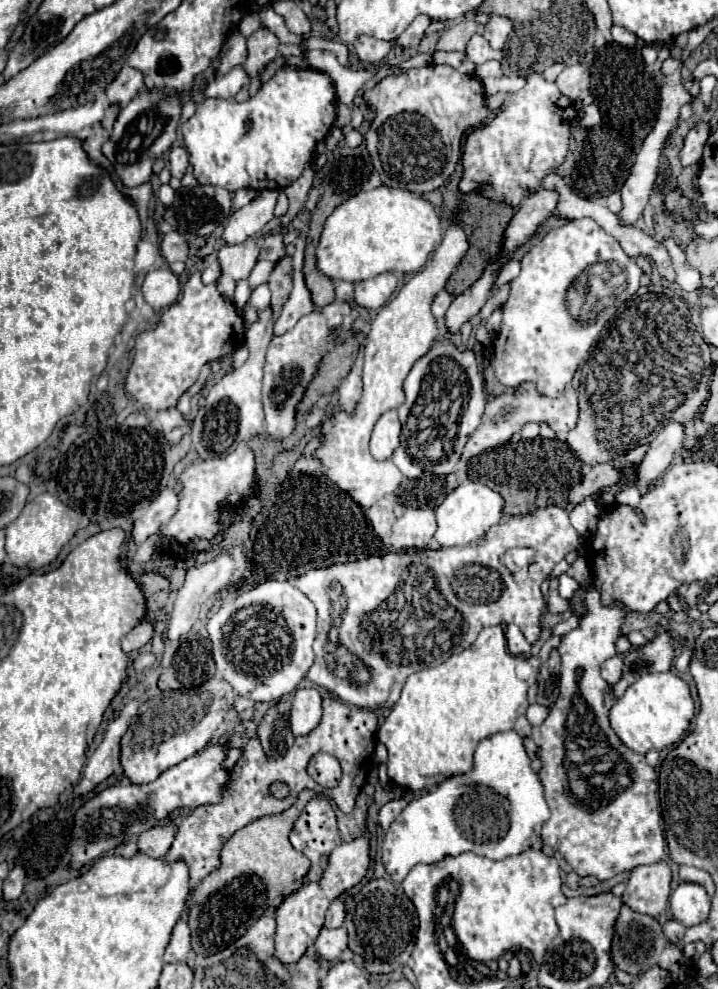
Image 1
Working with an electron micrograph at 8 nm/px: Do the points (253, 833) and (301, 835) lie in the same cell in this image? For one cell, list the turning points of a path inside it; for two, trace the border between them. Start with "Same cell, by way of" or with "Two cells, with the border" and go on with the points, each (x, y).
Two cells, with the border (306, 875), (310, 871), (310, 859), (290, 844), (289, 835), (294, 827), (294, 822), (302, 813), (304, 806), (313, 798)

